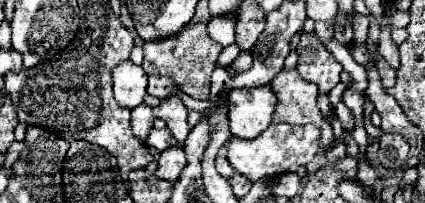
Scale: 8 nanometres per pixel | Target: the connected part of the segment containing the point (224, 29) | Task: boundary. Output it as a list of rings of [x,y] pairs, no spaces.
[[[213,19],[207,23],[207,33],[213,41],[227,47],[235,43],[235,23],[237,19]]]

